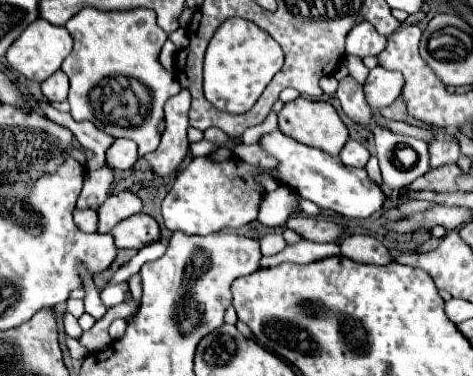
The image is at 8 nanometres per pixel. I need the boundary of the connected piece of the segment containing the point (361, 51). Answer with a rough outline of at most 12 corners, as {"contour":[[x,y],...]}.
{"contour":[[361,21],[347,35],[347,55],[379,55],[387,39]]}

